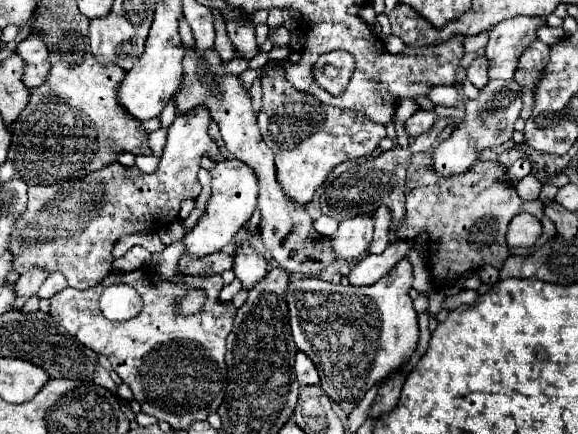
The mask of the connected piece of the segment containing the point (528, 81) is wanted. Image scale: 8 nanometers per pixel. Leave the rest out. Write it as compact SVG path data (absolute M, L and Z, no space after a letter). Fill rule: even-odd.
M535 40L535 42L531 42L531 46L527 46L527 50L519 58L519 64L517 64L513 78L521 86L521 100L523 100L521 118L523 120L527 120L531 116L533 86L535 86L535 80L541 78L543 64L547 62L547 52L549 52L549 46L543 44L541 40Z

